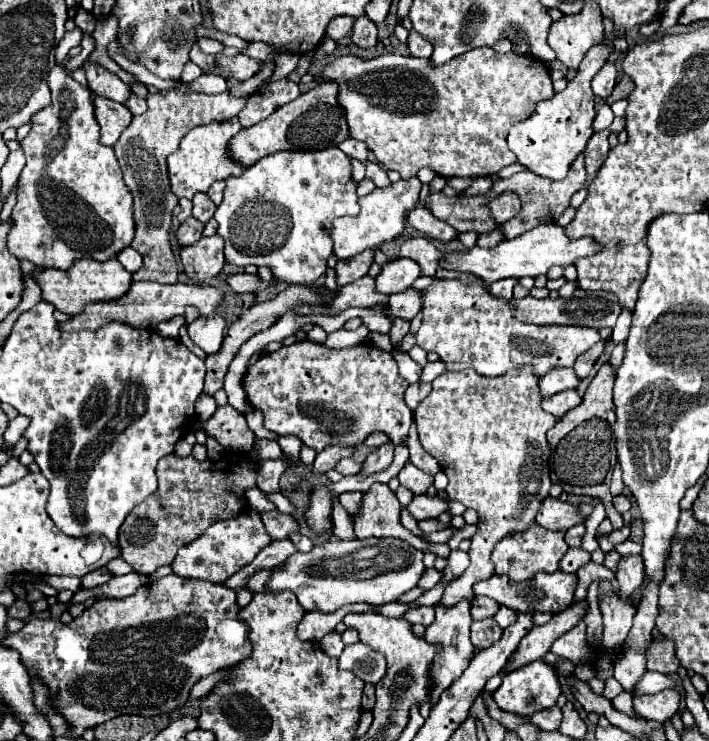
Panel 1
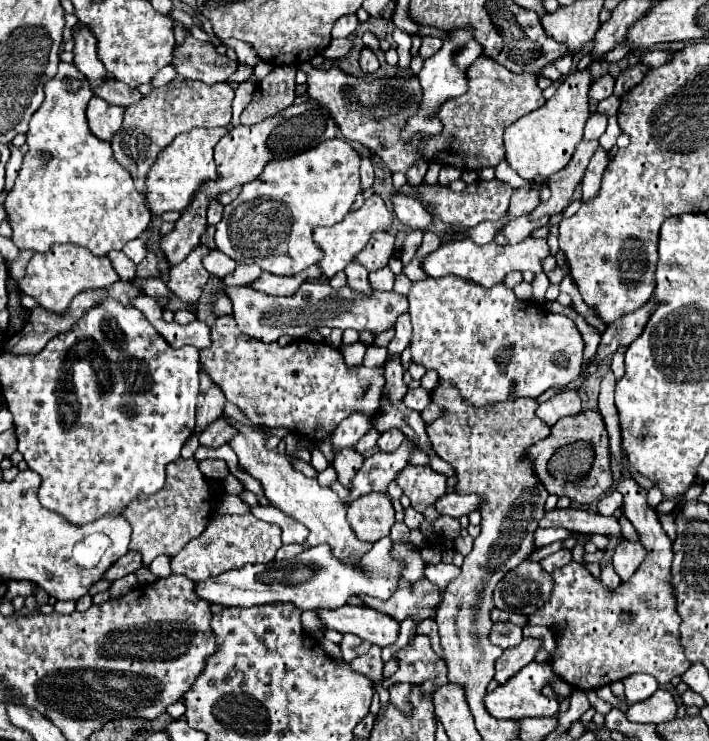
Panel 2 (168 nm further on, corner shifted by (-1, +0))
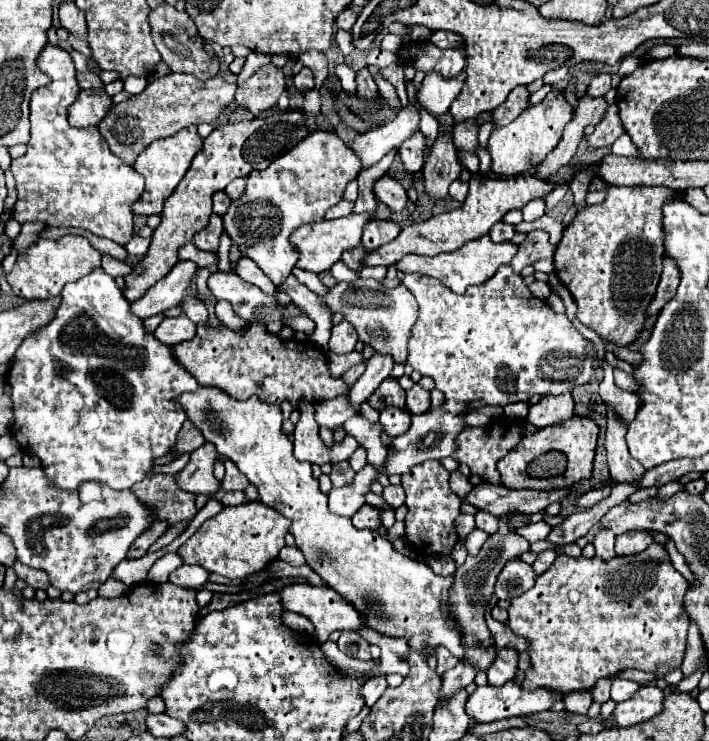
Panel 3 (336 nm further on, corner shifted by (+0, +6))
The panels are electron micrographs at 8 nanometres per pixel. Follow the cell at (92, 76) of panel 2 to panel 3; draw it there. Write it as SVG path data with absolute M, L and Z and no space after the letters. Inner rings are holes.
M63 3L59 7L57 15L59 15L61 27L65 27L69 33L73 33L73 37L87 39L87 21L85 21L85 15L81 13L81 9L75 7L75 3Z

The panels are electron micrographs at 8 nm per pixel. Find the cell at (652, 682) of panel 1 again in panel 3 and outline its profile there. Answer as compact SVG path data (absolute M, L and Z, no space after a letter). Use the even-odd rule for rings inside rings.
M613 679L613 687L611 687L611 699L613 701L625 701L629 699L641 685L637 681L629 681L629 679Z

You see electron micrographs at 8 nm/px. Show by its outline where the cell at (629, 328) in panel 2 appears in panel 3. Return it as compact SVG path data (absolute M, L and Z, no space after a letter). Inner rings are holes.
M665 257L665 263L663 263L663 273L661 273L661 283L655 291L655 297L653 301L649 303L647 311L645 311L645 317L651 317L651 315L657 315L661 311L661 307L673 297L673 293L677 291L677 267L673 265L673 261L669 261Z

